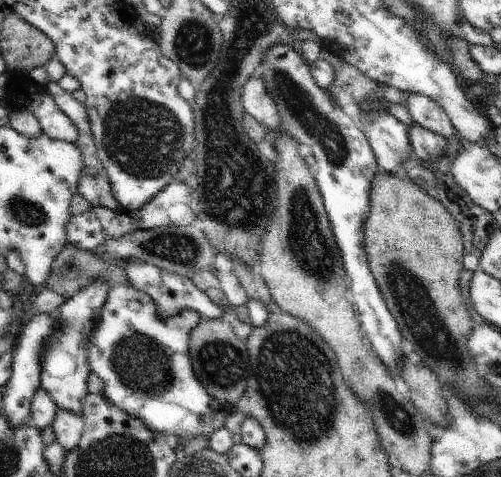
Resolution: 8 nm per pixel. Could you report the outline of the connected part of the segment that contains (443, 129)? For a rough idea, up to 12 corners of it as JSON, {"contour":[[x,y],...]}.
{"contour":[[407,91],[404,106],[420,126],[454,138],[457,131],[440,104]]}

